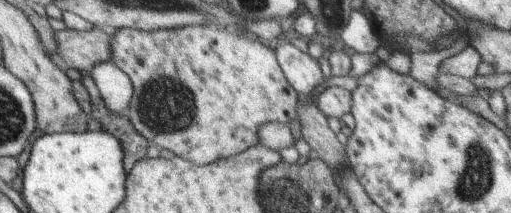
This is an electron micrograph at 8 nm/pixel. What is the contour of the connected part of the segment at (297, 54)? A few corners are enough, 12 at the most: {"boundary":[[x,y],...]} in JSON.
{"boundary":[[292,44],[275,47],[278,64],[298,97],[327,76],[314,55]]}

